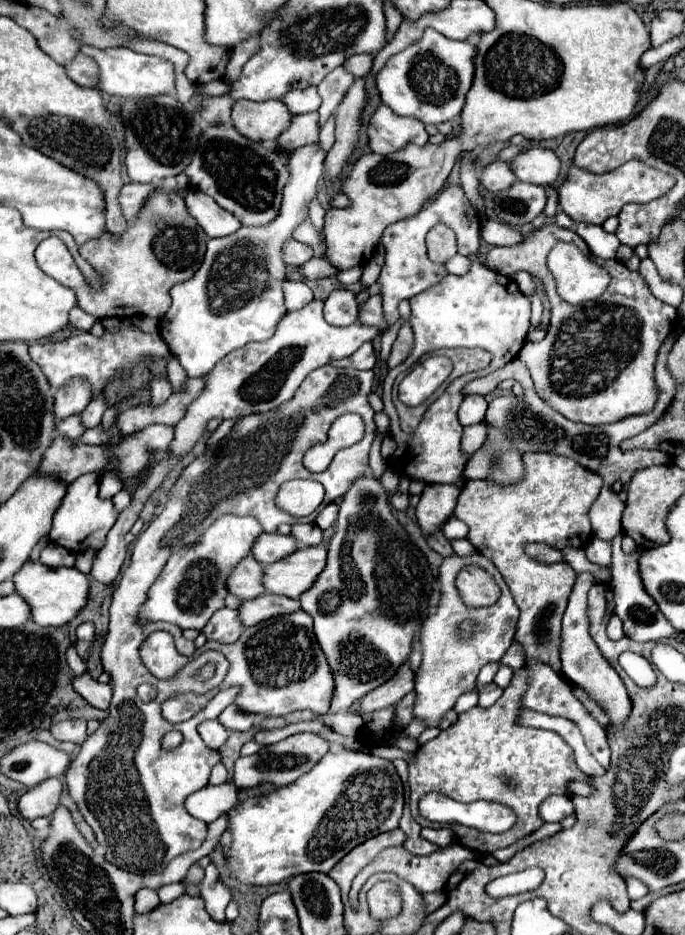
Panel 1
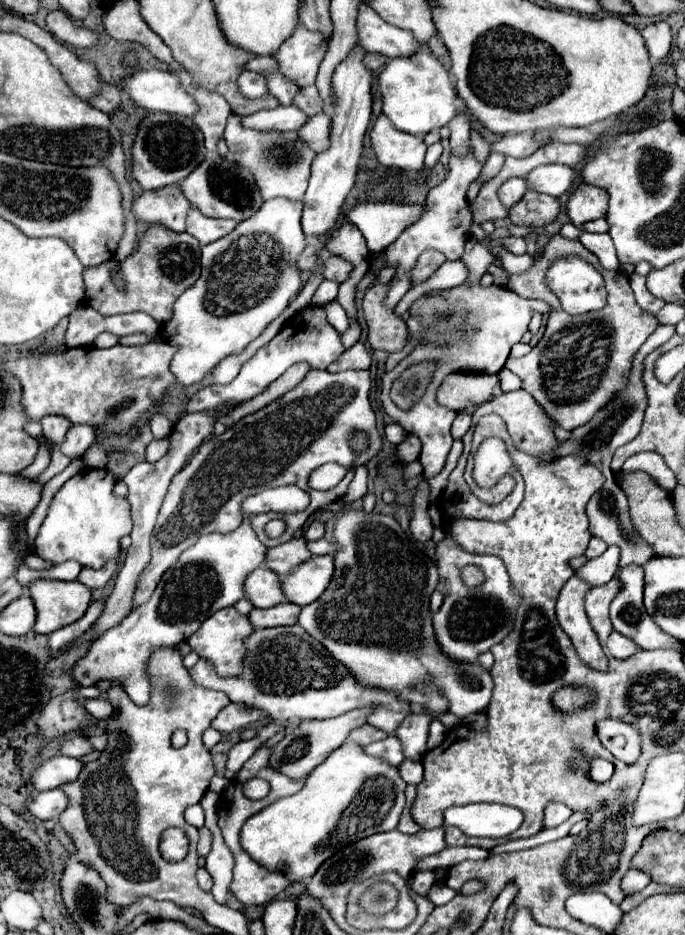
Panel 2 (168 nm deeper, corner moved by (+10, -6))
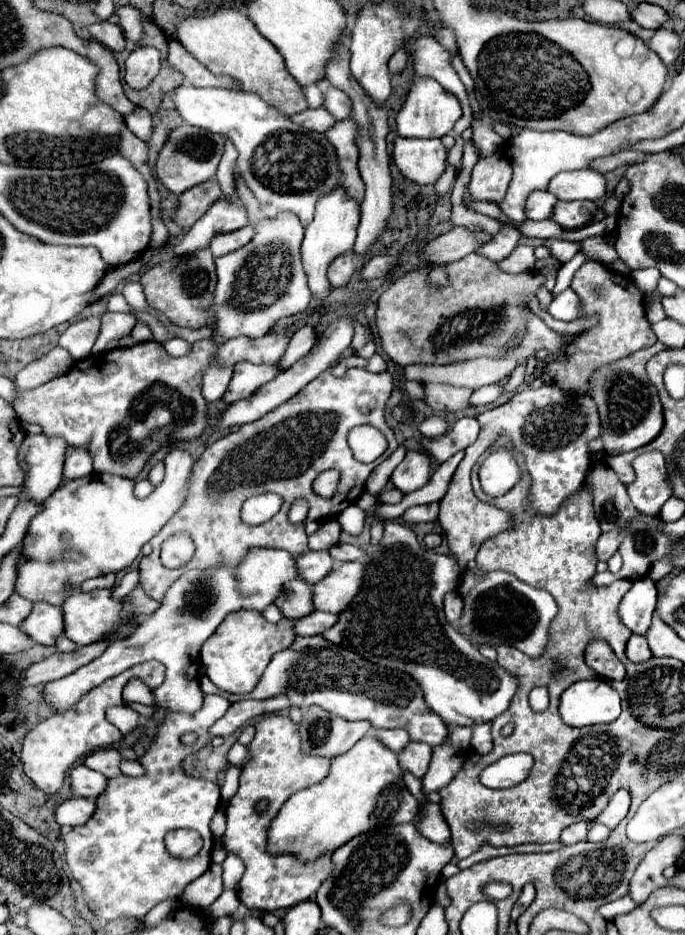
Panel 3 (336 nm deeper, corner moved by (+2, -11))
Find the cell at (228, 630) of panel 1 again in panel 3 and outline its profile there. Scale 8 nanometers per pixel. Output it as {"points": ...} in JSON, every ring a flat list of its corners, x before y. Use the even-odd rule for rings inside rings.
{"points":[[234,611,222,621,222,625,206,639,200,659,206,667,206,675,216,687,228,693,250,693,260,681,270,659,284,649,290,649,296,641,294,621,282,619,282,623,268,623,260,611]]}

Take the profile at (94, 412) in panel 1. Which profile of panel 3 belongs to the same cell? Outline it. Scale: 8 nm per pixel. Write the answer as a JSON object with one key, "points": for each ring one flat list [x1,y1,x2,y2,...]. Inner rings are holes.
{"points":[[82,449,68,453,64,461,64,479,80,479,92,473,92,459]]}

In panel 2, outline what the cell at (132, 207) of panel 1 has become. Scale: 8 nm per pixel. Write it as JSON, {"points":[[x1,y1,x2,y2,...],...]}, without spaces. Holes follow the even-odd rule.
{"points":[[172,184,136,196,132,202,132,212,140,224,160,222,174,232,184,232,188,206,190,202,184,198,180,184]]}

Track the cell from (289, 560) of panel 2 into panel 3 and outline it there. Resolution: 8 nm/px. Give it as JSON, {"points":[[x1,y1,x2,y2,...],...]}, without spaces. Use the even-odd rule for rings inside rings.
{"points":[[308,551,296,557,296,563,300,565,300,577,312,585,322,581,336,567,336,561,330,557,328,551,320,551,320,553]]}

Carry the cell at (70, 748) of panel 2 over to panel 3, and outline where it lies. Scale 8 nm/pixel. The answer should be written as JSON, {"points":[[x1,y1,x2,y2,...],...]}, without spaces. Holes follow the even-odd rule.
{"points":[[104,749,104,751,90,753,84,759,84,765,90,767,90,769,96,769,100,773,104,773,110,779,110,777,116,777,116,775,122,775,120,761,122,761,120,751,116,751,116,749]]}

